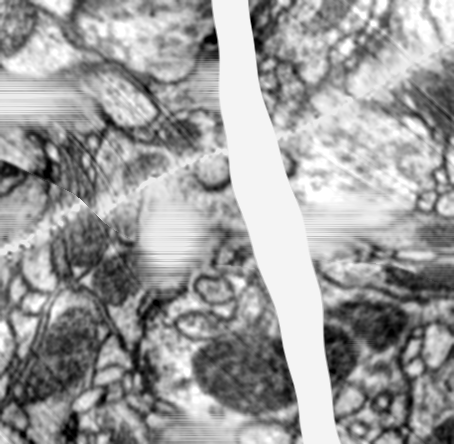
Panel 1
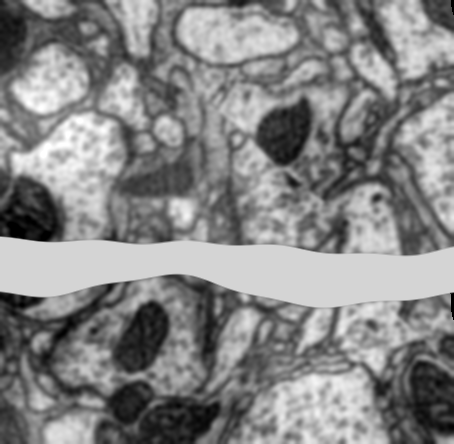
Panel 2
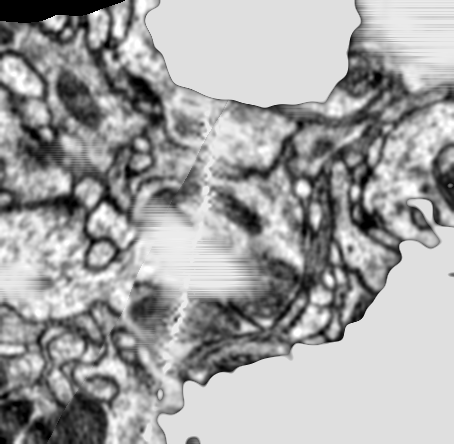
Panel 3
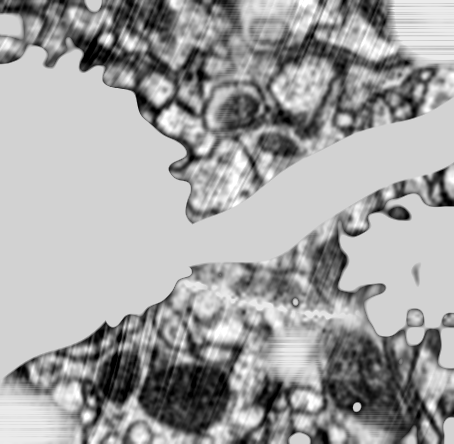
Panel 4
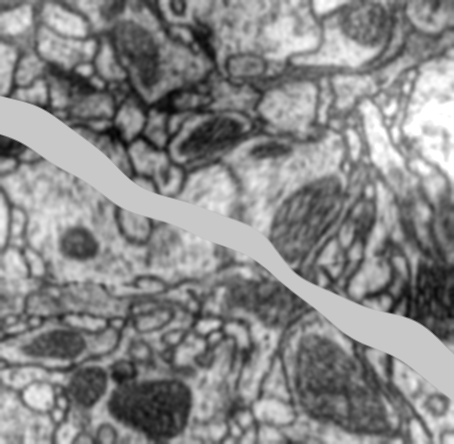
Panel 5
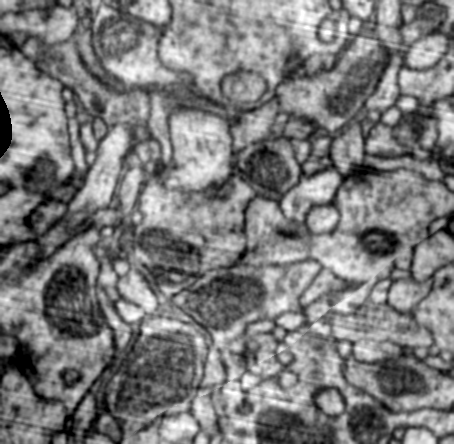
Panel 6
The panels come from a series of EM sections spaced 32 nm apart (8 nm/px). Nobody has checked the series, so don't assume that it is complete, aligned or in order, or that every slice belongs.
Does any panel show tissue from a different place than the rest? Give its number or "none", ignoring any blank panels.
2

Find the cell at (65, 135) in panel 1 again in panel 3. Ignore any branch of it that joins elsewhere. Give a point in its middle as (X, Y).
(375, 263)

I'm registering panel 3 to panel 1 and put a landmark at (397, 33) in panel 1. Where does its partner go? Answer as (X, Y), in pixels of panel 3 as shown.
(22, 144)

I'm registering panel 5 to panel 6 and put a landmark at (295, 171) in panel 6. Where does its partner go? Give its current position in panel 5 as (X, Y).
(173, 144)

